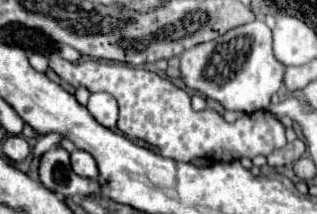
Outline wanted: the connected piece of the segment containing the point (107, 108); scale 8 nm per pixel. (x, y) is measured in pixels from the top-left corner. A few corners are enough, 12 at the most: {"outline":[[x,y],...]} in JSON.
{"outline":[[106,92],[90,94],[88,112],[114,130],[118,104]]}

